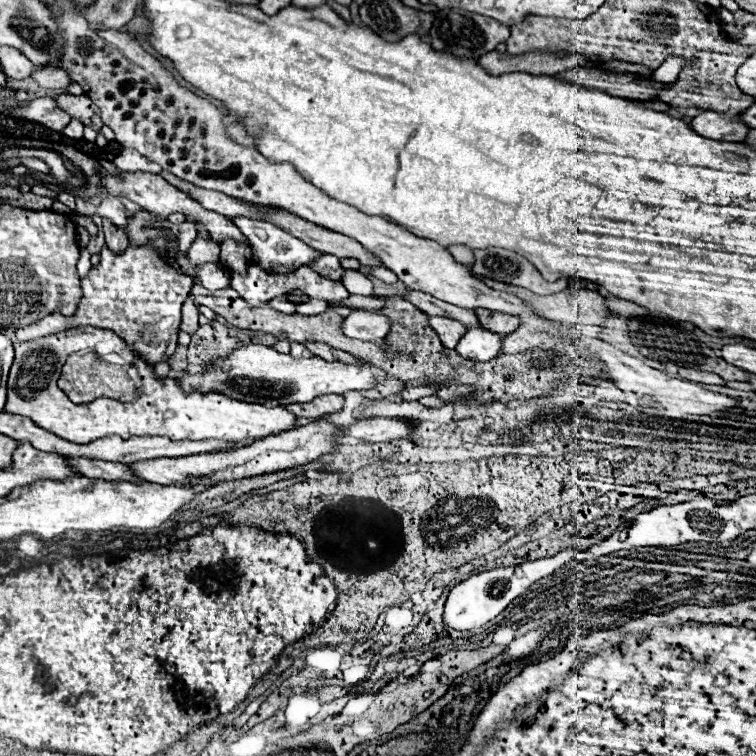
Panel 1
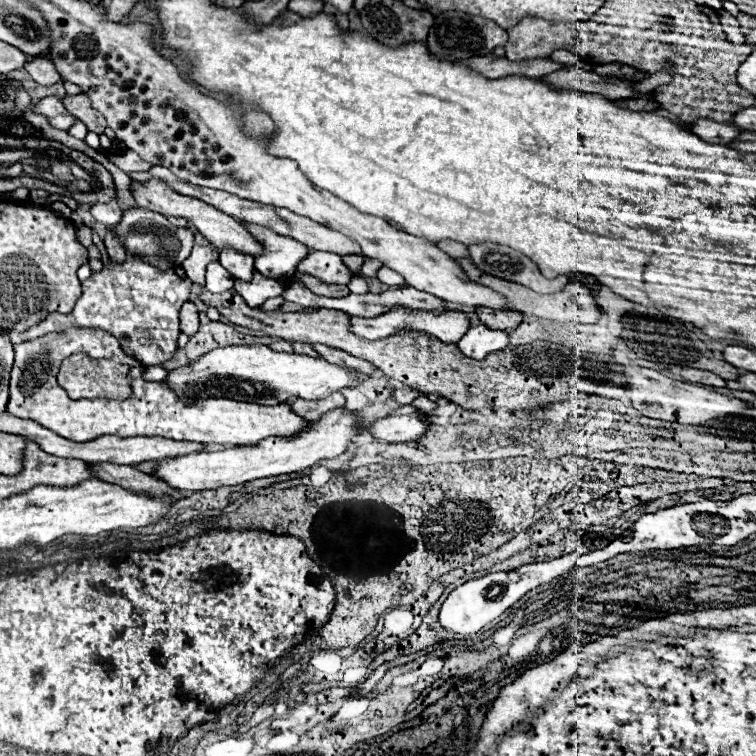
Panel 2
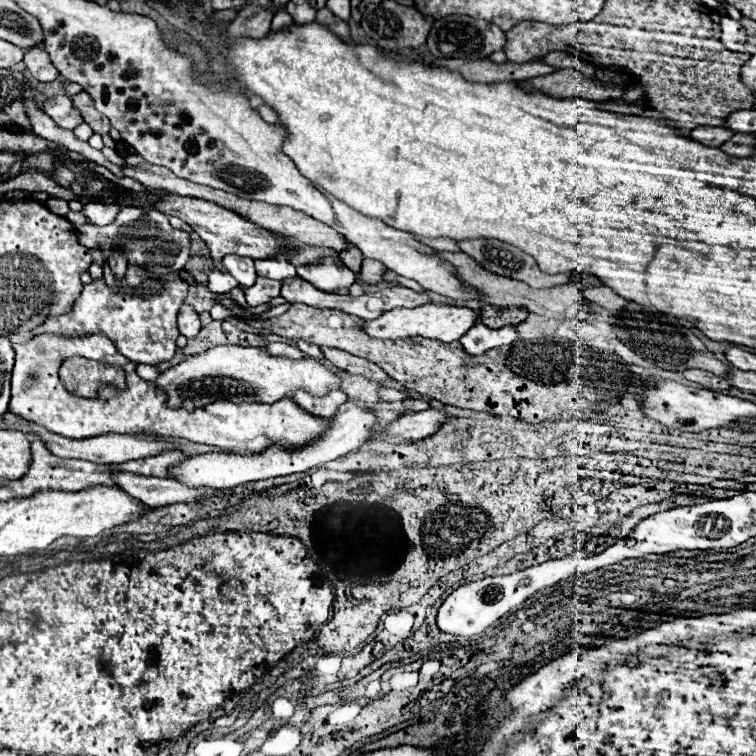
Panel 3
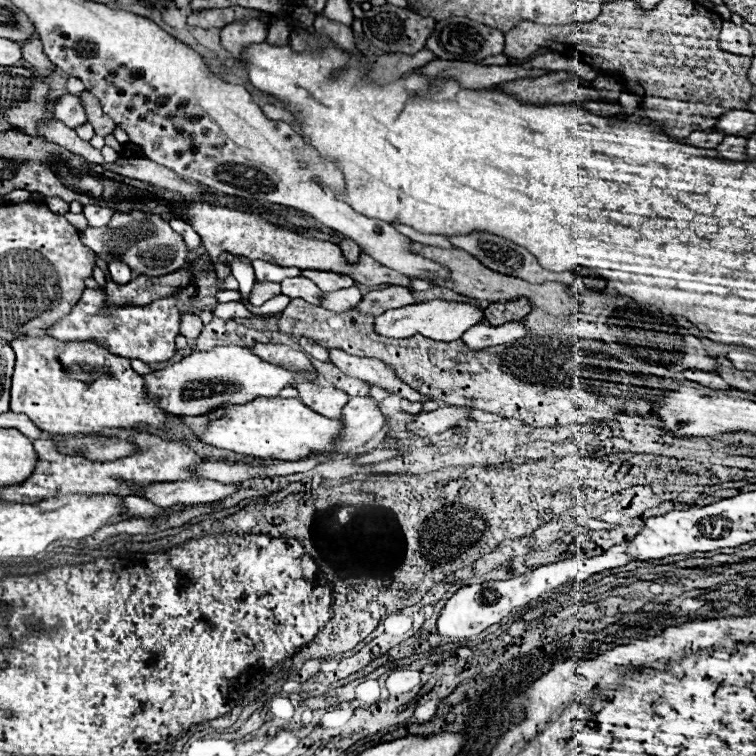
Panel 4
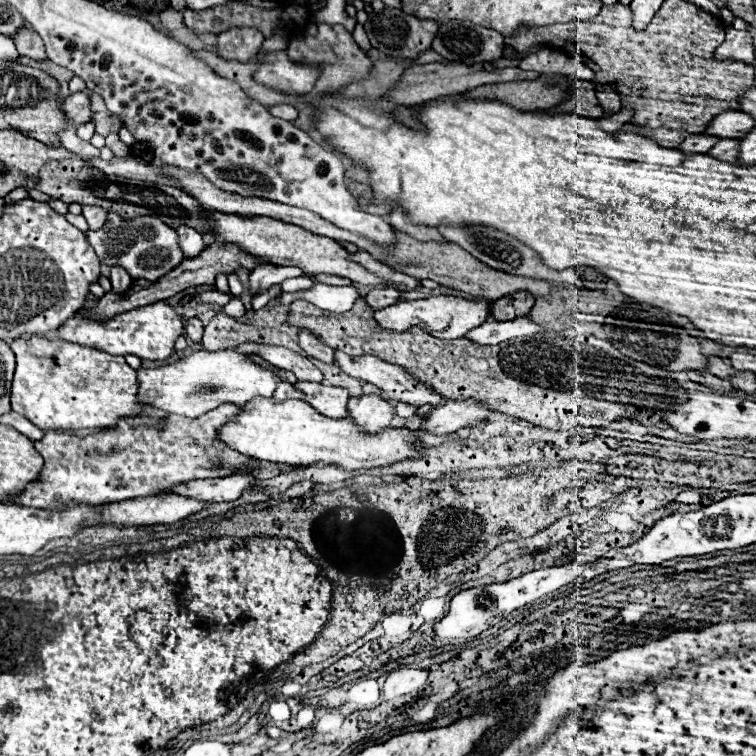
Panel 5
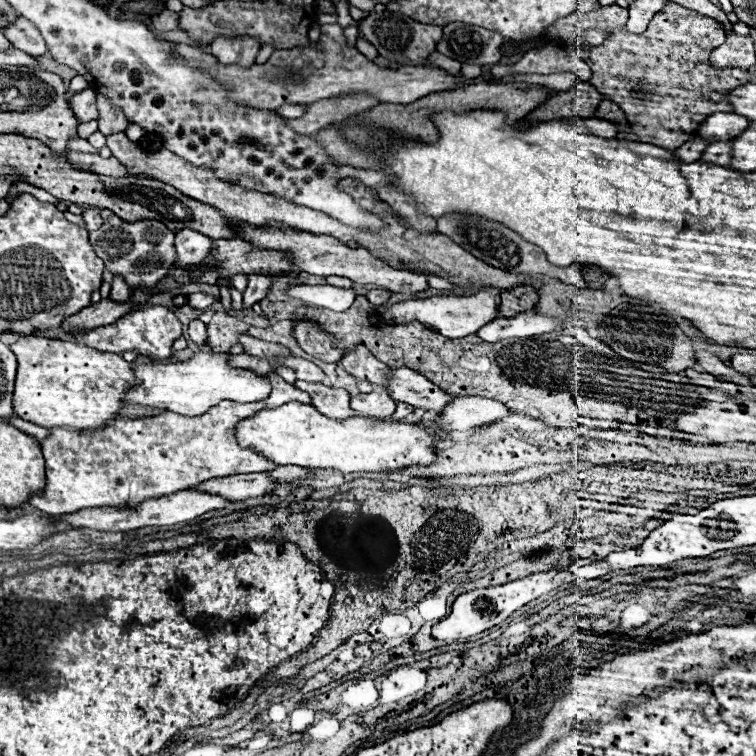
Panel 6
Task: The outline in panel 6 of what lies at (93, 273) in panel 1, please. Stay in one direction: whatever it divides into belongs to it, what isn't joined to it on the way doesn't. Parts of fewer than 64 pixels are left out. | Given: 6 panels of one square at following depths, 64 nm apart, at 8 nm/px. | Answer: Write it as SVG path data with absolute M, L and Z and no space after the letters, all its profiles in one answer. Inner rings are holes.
M152 306L152 308L144 308L138 310L134 314L126 314L122 316L118 322L108 324L108 326L100 326L82 334L76 334L74 340L102 350L102 352L126 352L126 350L138 350L142 356L148 356L152 360L166 360L172 356L172 342L176 338L182 336L182 324L180 320L174 316L174 312L170 312L168 308L162 306Z

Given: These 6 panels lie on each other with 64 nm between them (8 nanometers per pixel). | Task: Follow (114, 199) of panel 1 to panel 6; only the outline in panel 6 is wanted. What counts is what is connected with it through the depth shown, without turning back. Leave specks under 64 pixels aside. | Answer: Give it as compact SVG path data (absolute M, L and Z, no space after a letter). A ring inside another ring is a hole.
M88 208L88 210L84 210L84 212L82 212L82 218L84 218L84 222L86 222L88 232L94 232L94 230L98 230L98 228L102 226L102 218L100 218L100 210L98 210L98 208Z

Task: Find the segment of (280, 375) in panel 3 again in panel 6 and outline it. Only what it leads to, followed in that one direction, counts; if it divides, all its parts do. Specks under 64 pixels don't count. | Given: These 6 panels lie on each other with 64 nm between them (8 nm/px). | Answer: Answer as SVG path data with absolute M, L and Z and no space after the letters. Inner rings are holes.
M194 354L188 362L178 364L140 364L134 370L136 384L126 390L124 406L152 406L162 410L172 410L184 416L204 414L210 406L218 404L218 400L234 400L234 402L256 402L264 400L270 394L270 382L256 372L230 368L228 354Z

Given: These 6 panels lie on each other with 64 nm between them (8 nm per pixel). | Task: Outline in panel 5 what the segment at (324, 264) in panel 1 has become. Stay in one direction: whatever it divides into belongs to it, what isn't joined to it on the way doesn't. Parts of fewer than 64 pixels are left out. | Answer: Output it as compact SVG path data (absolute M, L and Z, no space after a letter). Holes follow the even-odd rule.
M318 274L316 280L322 284L328 284L328 286L350 286L352 284L350 280L342 278L342 276L330 276L330 274Z

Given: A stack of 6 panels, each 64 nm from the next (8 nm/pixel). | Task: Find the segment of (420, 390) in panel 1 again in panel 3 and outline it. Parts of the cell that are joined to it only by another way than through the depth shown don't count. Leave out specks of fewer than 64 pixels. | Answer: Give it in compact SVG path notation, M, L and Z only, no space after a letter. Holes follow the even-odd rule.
M380 388L378 396L382 402L392 402L392 400L406 400L408 396L402 390L394 390L394 388Z

